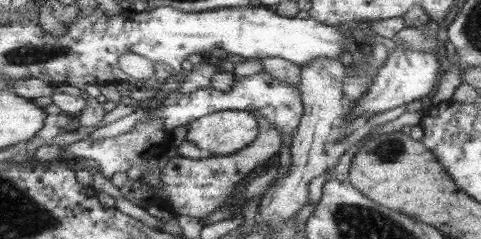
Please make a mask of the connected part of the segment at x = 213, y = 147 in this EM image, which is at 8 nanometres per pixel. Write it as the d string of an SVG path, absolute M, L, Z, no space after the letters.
M216 111L192 122L179 134L208 154L235 154L258 137L258 119L249 111Z

